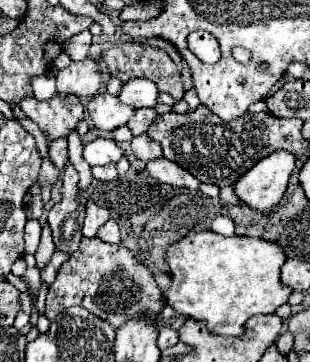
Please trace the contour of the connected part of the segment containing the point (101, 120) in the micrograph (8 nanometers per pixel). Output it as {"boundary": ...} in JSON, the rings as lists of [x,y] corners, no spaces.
{"boundary":[[[101,92],[89,100],[87,114],[93,120],[95,128],[103,132],[111,132],[119,126],[125,126],[133,118],[135,108],[121,104],[119,98],[111,96],[109,92]]]}

